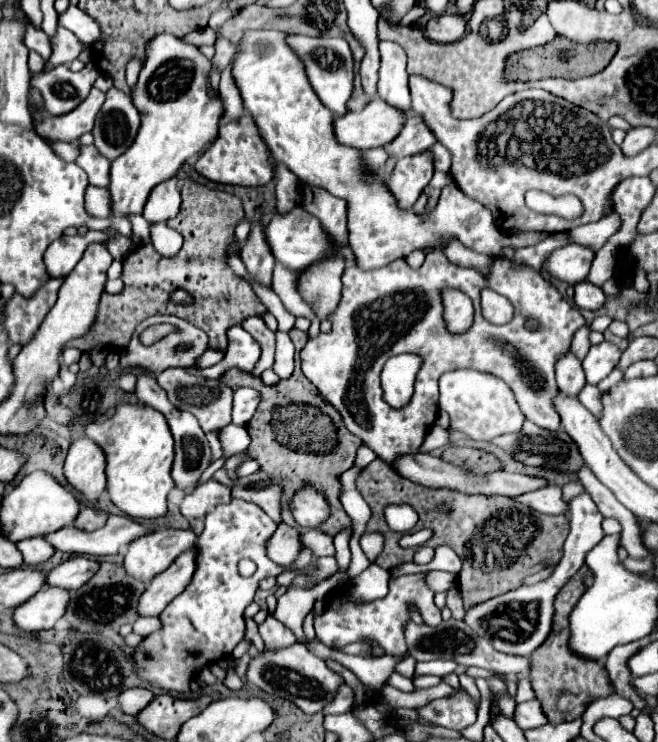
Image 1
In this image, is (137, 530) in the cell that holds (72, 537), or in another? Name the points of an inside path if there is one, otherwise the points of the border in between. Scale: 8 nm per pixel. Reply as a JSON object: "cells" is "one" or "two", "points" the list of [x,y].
{"cells":"one","points":[[104,544]]}

